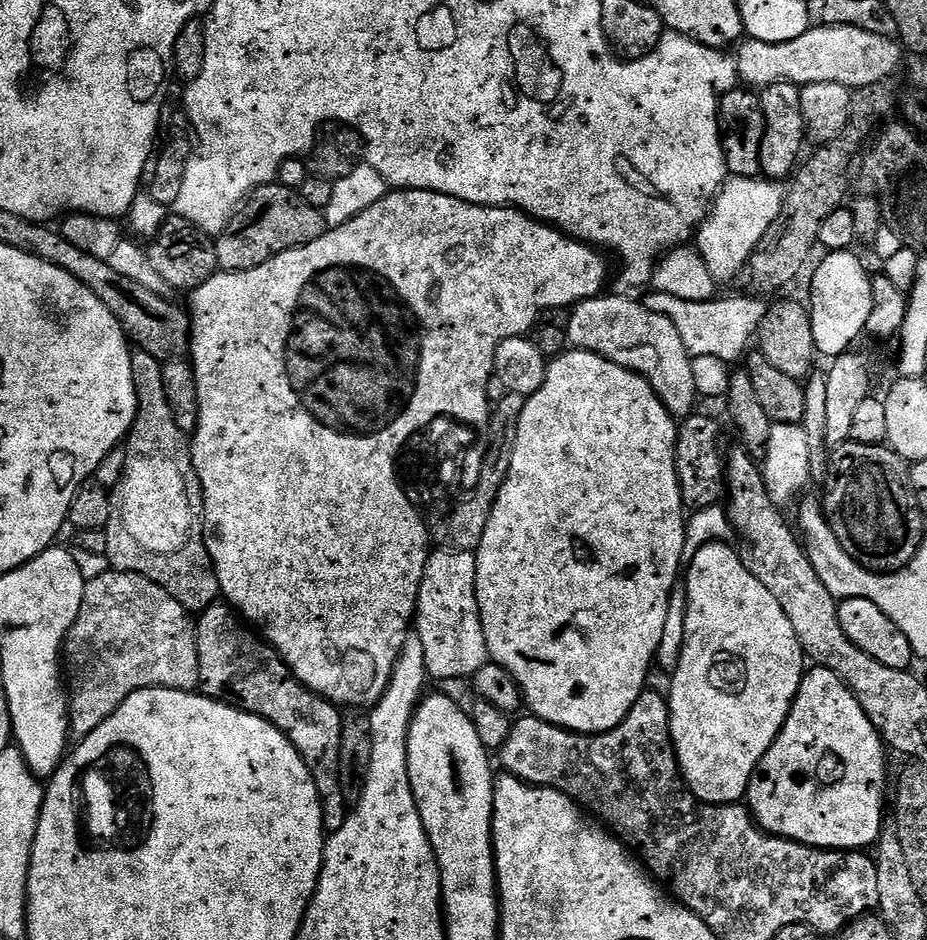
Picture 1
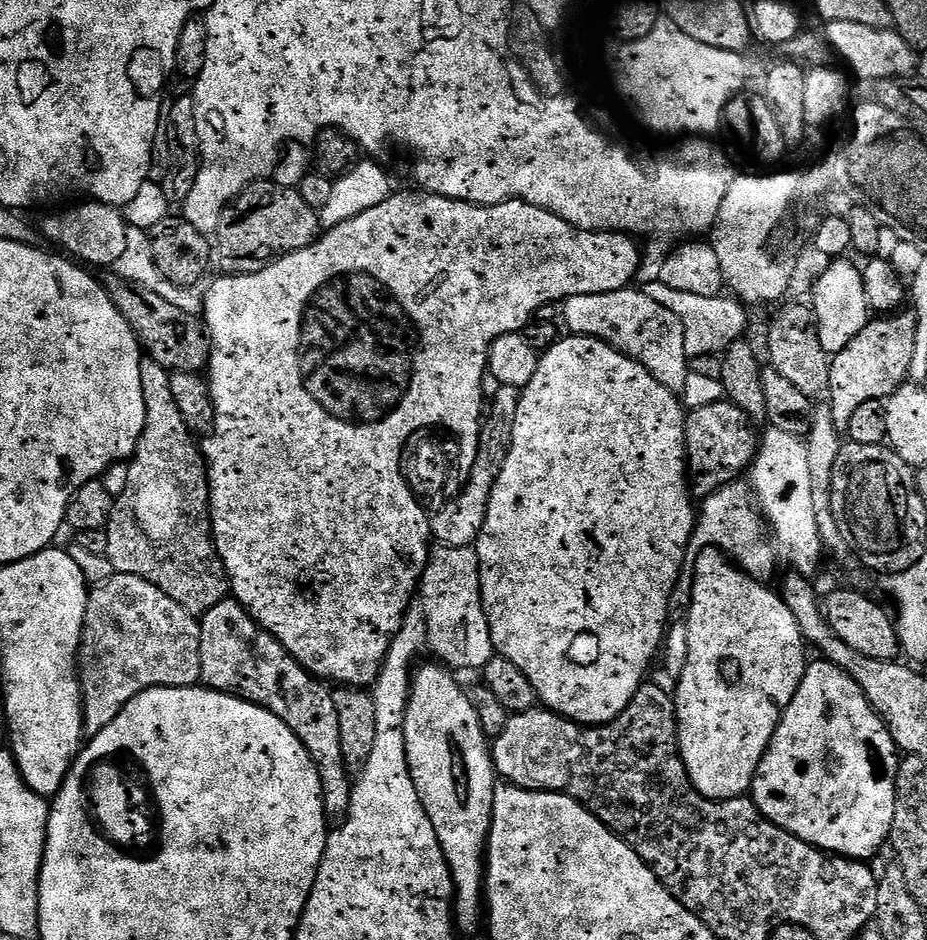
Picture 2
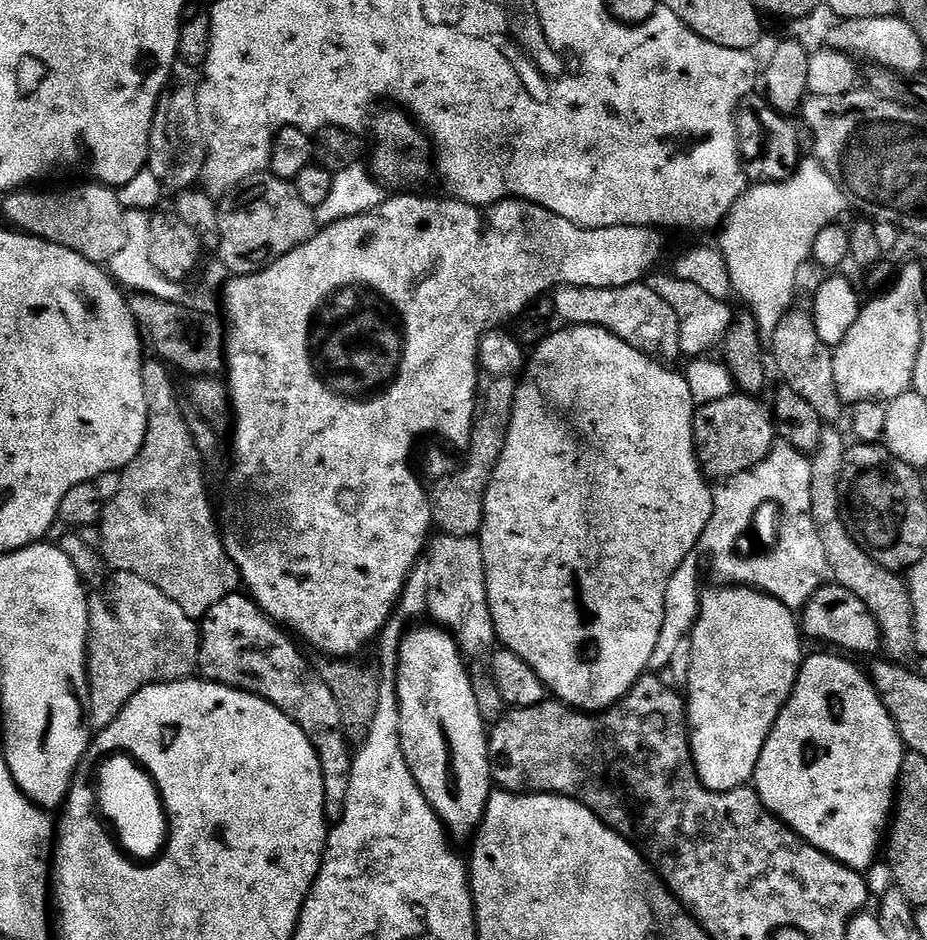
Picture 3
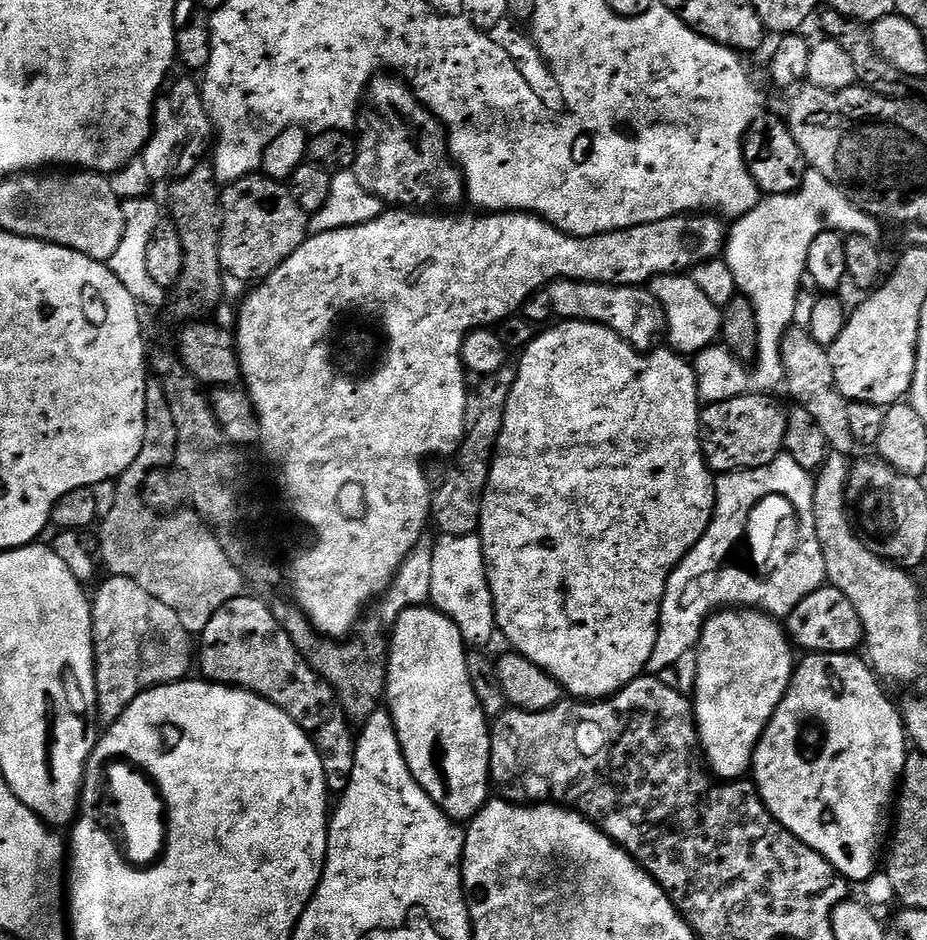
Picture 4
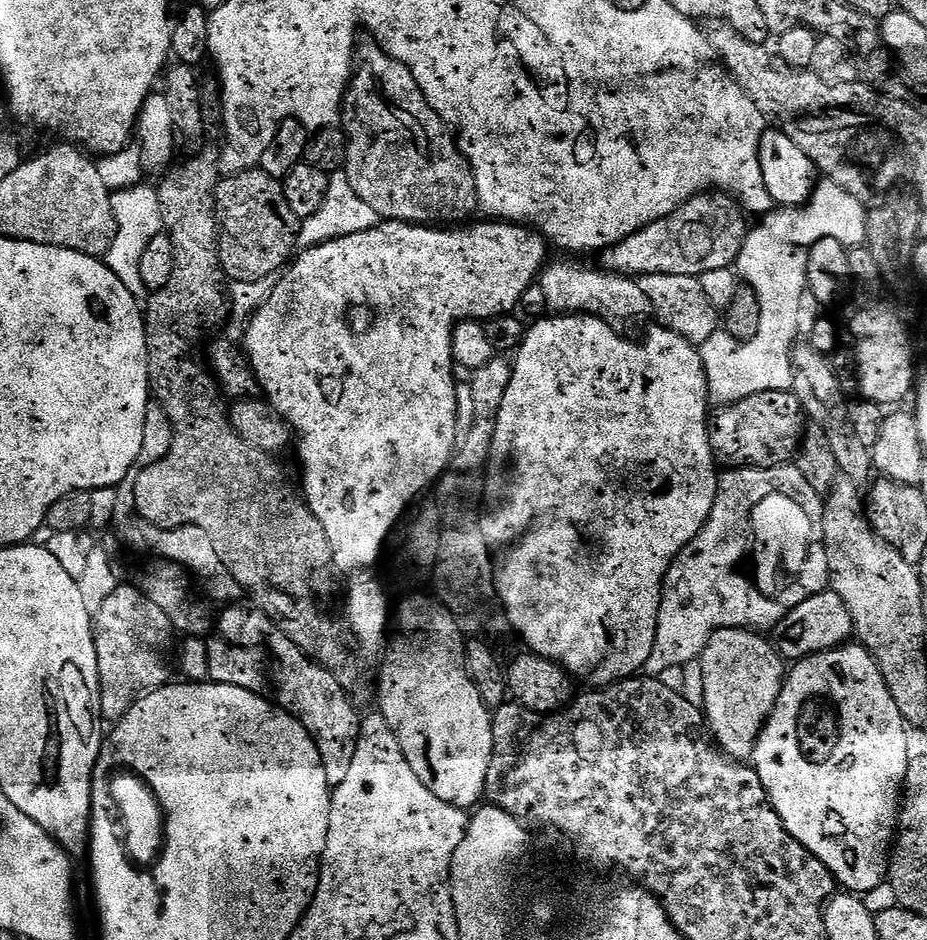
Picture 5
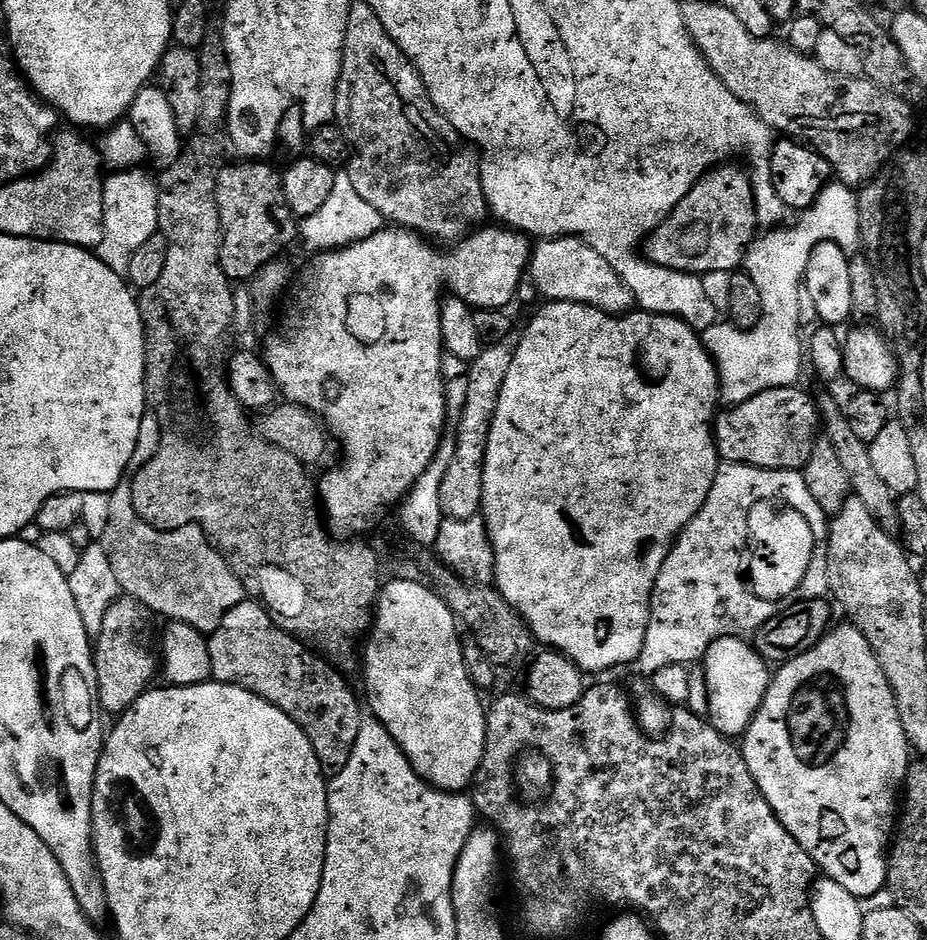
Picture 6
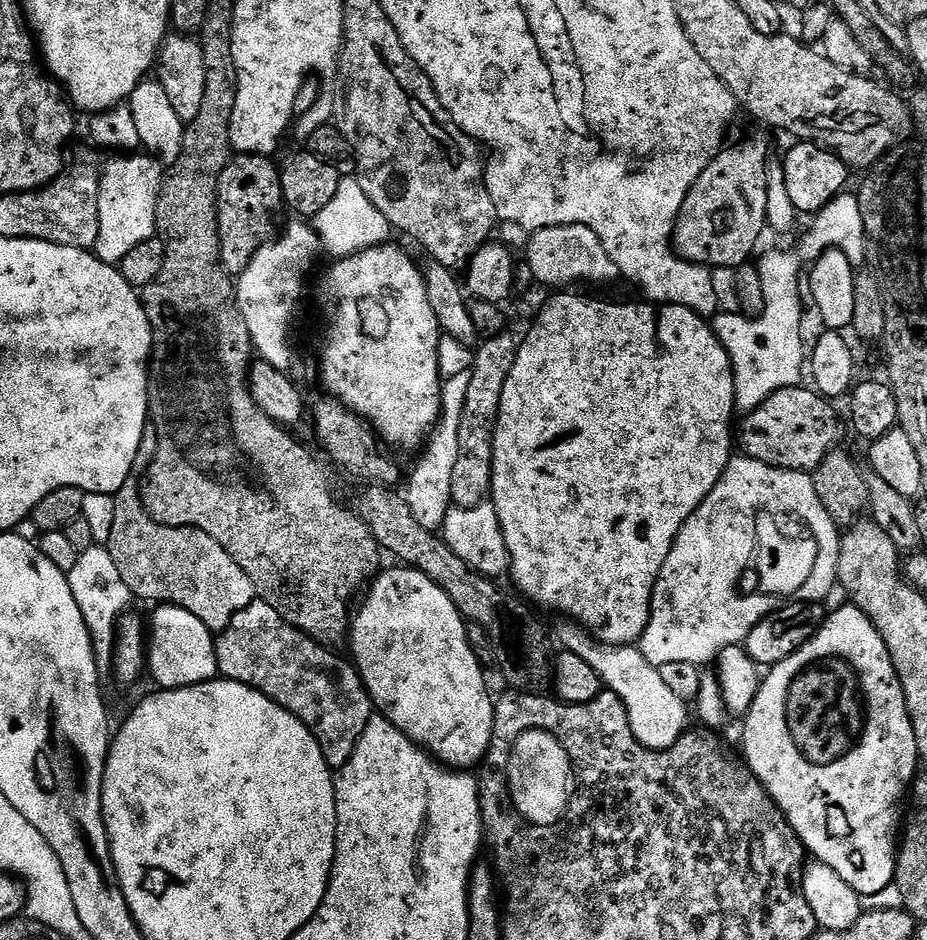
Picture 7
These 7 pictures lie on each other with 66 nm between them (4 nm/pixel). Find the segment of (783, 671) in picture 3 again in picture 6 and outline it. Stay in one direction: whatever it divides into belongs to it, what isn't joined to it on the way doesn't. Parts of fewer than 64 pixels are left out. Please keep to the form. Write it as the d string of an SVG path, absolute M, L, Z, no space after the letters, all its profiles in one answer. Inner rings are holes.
M723 636L713 642L702 665L708 680L710 719L723 736L743 737L752 724L756 712L768 694L770 683L769 661L759 651L748 645L747 639L738 636Z

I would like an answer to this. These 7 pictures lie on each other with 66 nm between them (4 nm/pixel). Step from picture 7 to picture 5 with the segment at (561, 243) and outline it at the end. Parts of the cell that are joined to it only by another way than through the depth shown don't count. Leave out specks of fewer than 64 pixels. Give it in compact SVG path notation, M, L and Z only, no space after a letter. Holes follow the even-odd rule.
M553 259L541 271L538 288L544 295L551 311L556 314L587 314L607 318L609 321L628 320L631 316L652 316L654 309L650 298L643 293L642 286L635 279L607 270L595 272L592 268L579 268L564 260Z

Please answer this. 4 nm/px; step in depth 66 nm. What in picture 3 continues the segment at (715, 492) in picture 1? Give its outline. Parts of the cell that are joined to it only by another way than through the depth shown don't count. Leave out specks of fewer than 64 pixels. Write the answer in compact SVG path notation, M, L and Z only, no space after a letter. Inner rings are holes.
M733 394L697 407L692 419L696 461L709 481L723 482L758 466L776 447L776 422L771 407L762 401L755 396Z

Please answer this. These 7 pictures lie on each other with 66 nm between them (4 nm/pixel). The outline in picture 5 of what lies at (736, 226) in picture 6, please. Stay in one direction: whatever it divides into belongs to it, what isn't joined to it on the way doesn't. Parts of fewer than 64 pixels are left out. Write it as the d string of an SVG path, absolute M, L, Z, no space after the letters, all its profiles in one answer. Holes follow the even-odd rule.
M719 190L701 192L698 196L691 196L685 204L679 204L669 216L658 218L658 222L650 222L650 226L630 234L611 248L603 249L603 267L609 272L629 278L639 278L655 272L702 277L707 271L732 268L735 265L749 227L749 217L737 197Z

